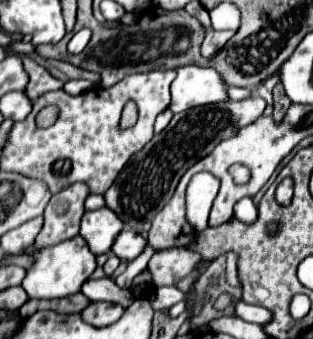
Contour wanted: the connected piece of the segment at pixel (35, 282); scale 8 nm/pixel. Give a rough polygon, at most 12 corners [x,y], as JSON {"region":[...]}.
{"region":[[80,235],[33,253],[29,297],[67,297],[97,267]]}

